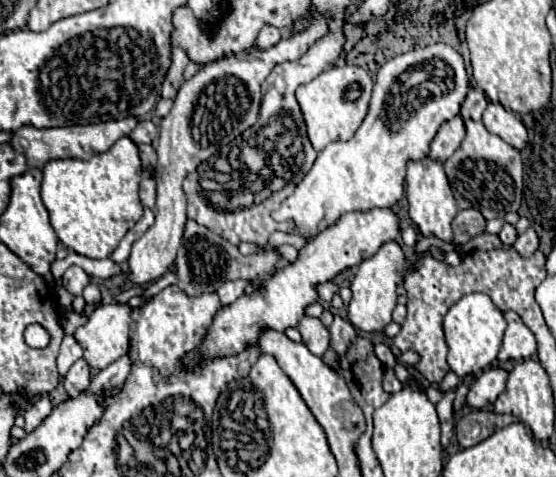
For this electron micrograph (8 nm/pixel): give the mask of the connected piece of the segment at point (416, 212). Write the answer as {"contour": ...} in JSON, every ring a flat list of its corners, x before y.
{"contour":[[431,156,407,162,407,200,409,200,411,220,425,236,435,236,445,242,451,242,451,236,453,236,451,220,459,212,459,208,453,198,449,180,445,176,443,162,439,162,437,158,431,158]]}

